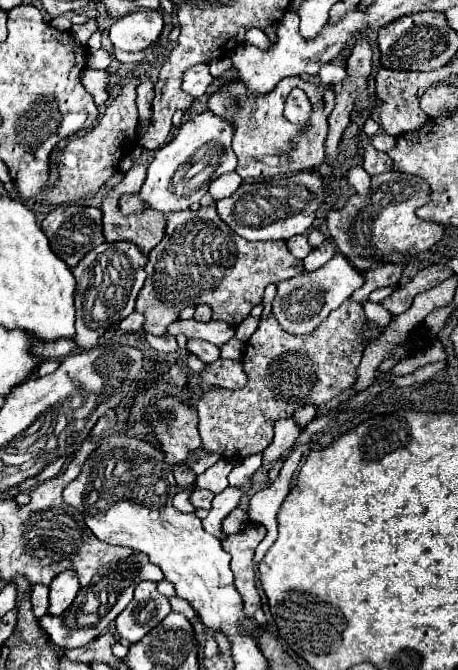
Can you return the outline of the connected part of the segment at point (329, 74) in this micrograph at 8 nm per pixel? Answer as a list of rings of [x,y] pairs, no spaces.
[[[335,64],[323,65],[319,71],[319,78],[323,85],[331,86],[341,83],[347,77],[346,70]]]

